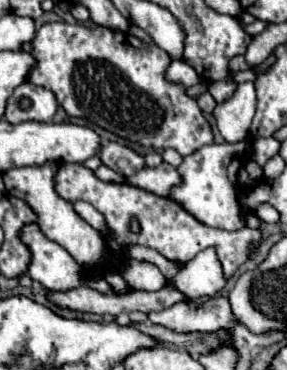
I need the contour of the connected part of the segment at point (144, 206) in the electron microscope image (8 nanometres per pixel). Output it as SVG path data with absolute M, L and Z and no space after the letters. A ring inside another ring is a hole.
M60 164L56 174L54 174L54 186L56 186L56 192L60 198L64 198L68 202L84 200L84 202L92 204L106 220L108 232L104 234L104 240L106 240L106 248L110 252L110 258L104 260L104 264L100 264L100 266L92 266L92 268L82 266L84 278L104 276L106 272L118 272L126 260L124 248L134 246L134 244L154 248L164 258L168 258L170 262L178 262L178 264L186 264L204 248L214 246L218 252L218 260L222 264L222 270L224 270L224 278L232 278L236 274L238 266L242 266L252 256L252 244L262 240L260 230L252 230L248 226L234 230L234 232L206 226L202 222L198 222L190 212L186 212L176 200L150 194L150 192L136 188L132 184L126 184L126 182L124 184L104 182L104 180L96 178L96 174L90 168L86 168L84 164ZM132 216L136 216L140 220L140 226L142 226L140 234L132 234L128 230L128 222Z

